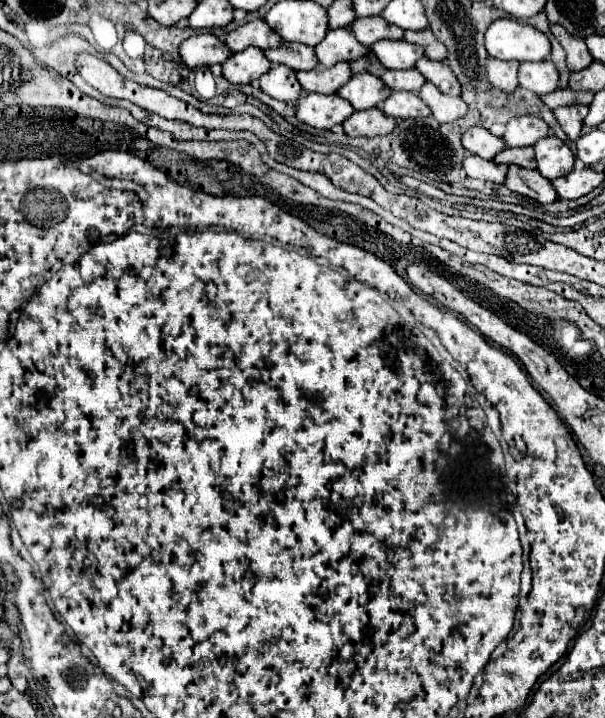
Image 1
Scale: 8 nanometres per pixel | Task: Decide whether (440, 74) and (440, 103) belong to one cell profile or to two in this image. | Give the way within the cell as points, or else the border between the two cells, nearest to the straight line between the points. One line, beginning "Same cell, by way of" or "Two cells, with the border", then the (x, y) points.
Two cells, with the border (427, 81), (434, 83), (434, 86), (436, 86), (436, 88), (439, 88), (440, 92), (443, 92), (448, 96), (461, 96)

